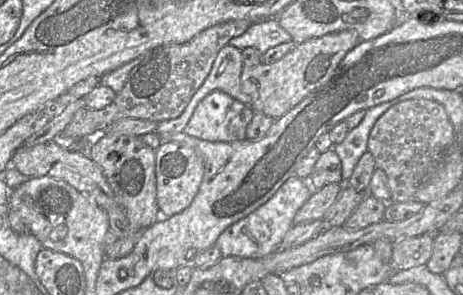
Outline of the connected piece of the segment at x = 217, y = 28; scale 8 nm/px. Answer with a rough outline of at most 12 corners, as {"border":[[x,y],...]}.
{"border":[[231,20],[141,56],[111,104],[83,106],[60,135],[96,136],[126,118],[179,117],[219,50]]}

